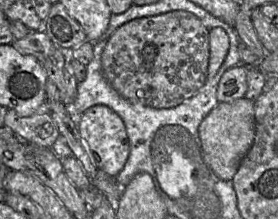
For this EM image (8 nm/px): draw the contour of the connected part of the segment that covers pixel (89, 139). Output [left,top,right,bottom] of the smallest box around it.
[77,105,130,178]

